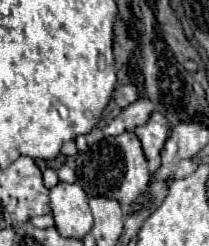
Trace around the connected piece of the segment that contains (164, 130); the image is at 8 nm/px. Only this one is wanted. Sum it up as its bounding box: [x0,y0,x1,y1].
[134,111,170,173]

